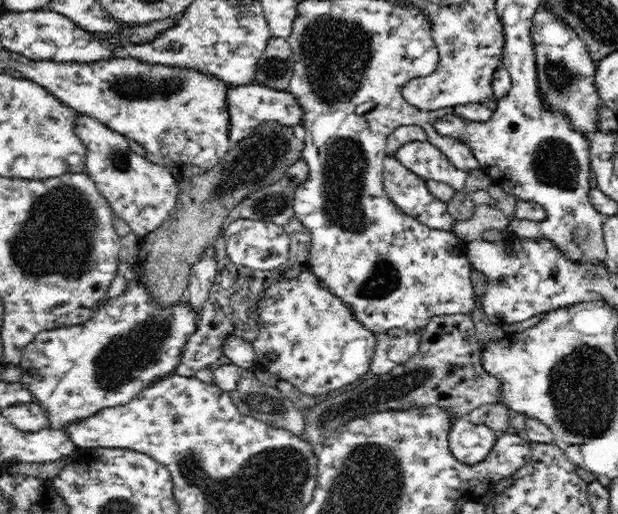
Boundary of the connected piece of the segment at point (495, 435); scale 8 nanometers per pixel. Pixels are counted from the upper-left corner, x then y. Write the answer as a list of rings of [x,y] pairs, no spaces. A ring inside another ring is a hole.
[[[464,417],[451,426],[450,450],[459,462],[477,464],[484,461],[498,443],[501,434],[485,425],[474,425]]]

